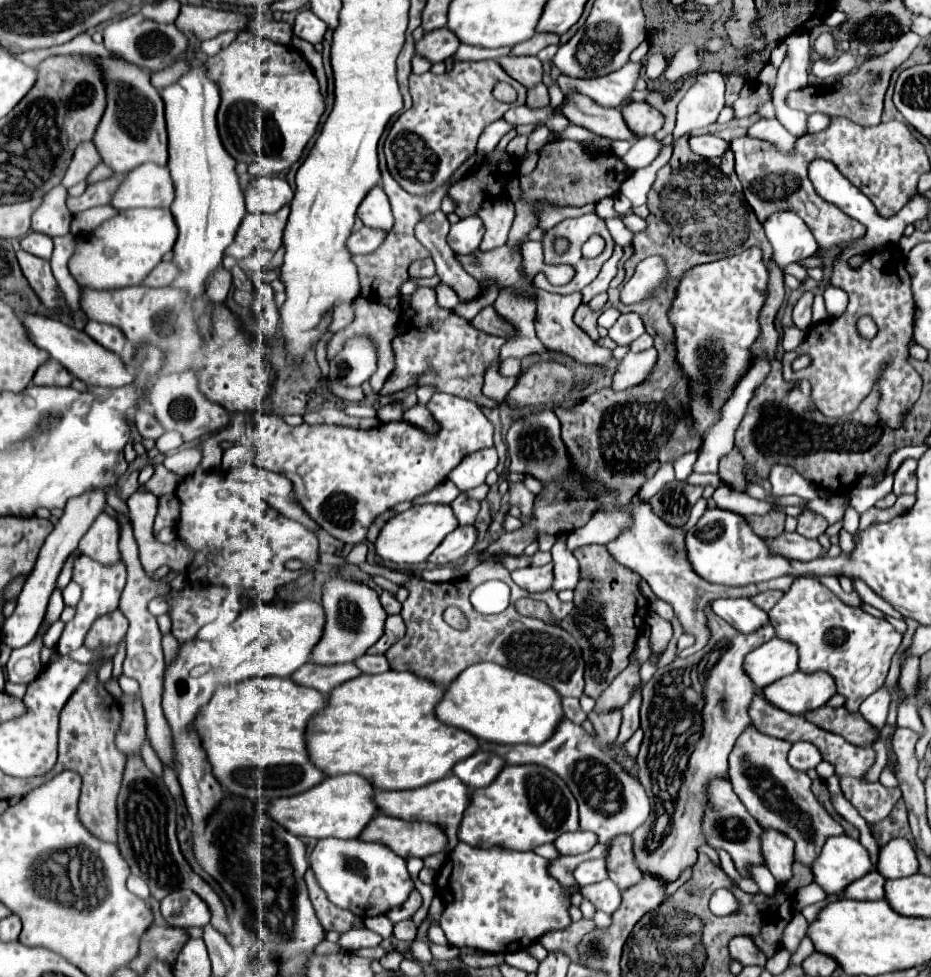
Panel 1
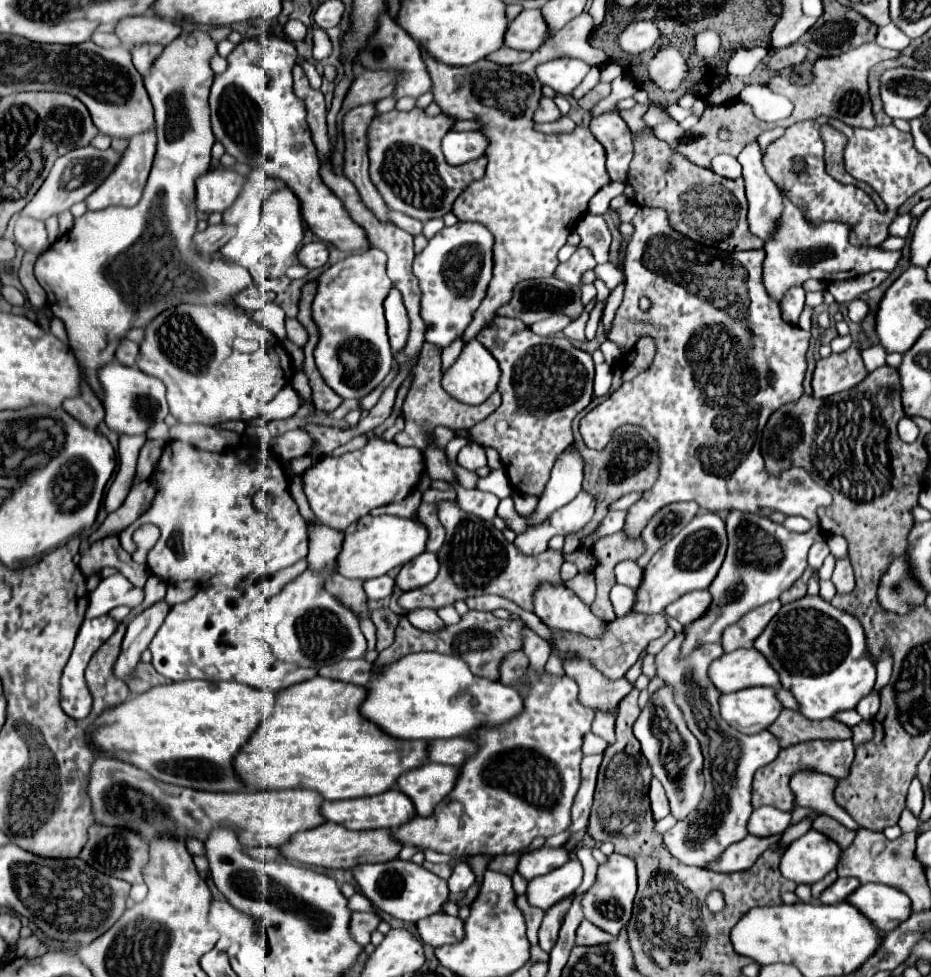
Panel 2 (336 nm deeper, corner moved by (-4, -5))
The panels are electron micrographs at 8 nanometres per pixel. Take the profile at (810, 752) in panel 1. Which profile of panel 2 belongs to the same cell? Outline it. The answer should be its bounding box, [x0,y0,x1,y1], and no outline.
[790,769,860,831]

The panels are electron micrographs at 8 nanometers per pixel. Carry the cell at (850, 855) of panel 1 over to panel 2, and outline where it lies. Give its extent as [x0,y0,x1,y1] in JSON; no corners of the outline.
[780,829,842,885]

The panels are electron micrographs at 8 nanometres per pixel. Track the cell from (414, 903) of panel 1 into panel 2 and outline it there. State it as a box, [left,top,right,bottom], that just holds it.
[416,913,464,949]

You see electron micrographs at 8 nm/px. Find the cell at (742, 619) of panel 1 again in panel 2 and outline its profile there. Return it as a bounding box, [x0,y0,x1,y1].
[666,591,712,627]

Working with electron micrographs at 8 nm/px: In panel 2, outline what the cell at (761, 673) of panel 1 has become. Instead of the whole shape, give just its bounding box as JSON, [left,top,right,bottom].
[708,647,780,693]

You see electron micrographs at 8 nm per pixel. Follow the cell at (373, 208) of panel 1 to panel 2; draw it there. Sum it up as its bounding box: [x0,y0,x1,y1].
[312,249,394,399]

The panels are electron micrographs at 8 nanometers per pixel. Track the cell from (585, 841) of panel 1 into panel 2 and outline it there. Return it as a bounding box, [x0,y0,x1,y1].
[518,847,570,881]

